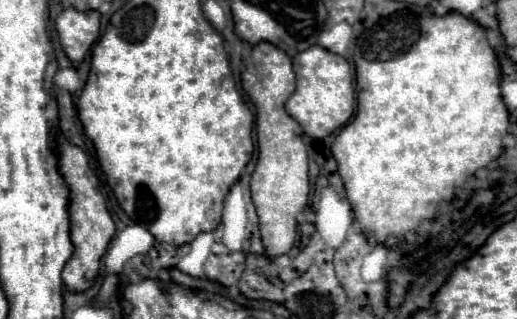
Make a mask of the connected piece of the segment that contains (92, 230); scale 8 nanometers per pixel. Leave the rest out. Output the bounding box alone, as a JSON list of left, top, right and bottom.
[60,136,116,292]

